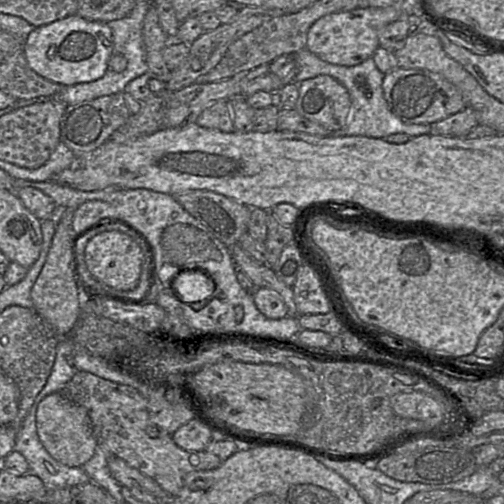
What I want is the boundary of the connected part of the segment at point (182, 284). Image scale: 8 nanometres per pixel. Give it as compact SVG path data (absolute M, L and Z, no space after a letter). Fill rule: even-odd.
M202 269L180 272L173 281L173 295L186 304L209 299L215 290L215 283L208 272Z

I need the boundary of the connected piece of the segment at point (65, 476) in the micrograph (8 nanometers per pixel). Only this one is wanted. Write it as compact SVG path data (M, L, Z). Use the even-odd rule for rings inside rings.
M34 400L16 436L13 450L25 457L30 473L39 477L47 488L71 488L88 483L90 478L82 467L68 467L56 461L39 440L36 413L40 402Z

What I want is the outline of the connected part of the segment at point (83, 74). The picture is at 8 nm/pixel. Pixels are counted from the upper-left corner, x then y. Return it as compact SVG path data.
M78 14L35 28L23 45L30 68L43 78L71 86L103 77L114 53L114 40L107 23L86 20Z

